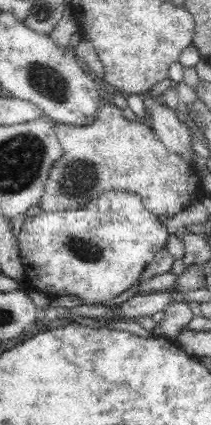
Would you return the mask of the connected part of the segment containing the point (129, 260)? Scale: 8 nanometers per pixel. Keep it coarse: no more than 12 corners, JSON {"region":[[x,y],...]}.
{"region":[[140,196],[32,213],[24,287],[104,304],[169,237]]}

